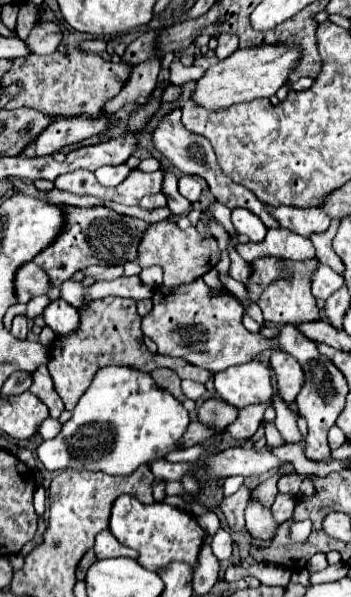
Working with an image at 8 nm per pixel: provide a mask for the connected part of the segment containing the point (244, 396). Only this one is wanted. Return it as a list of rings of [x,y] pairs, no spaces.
[[[260,361],[228,367],[214,375],[216,393],[230,405],[242,409],[246,405],[266,403],[266,419],[274,421],[276,411],[272,407],[272,373]]]

